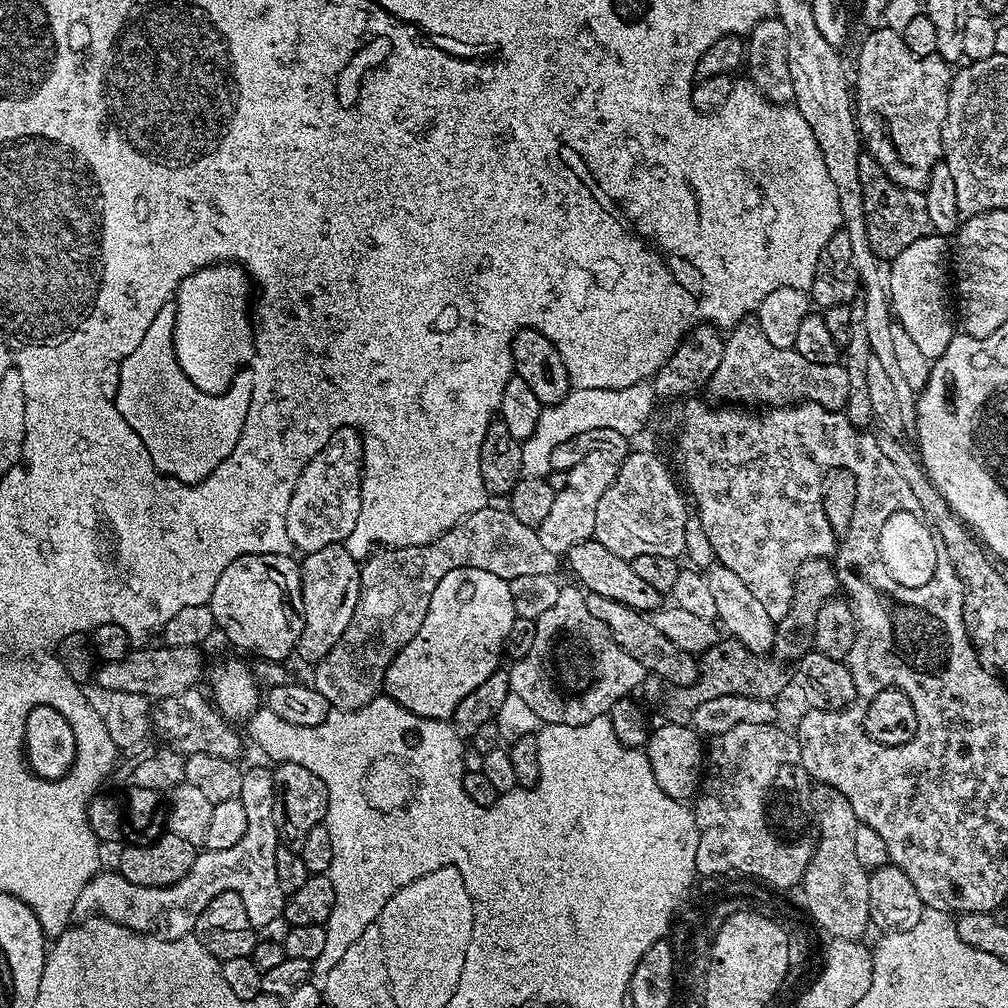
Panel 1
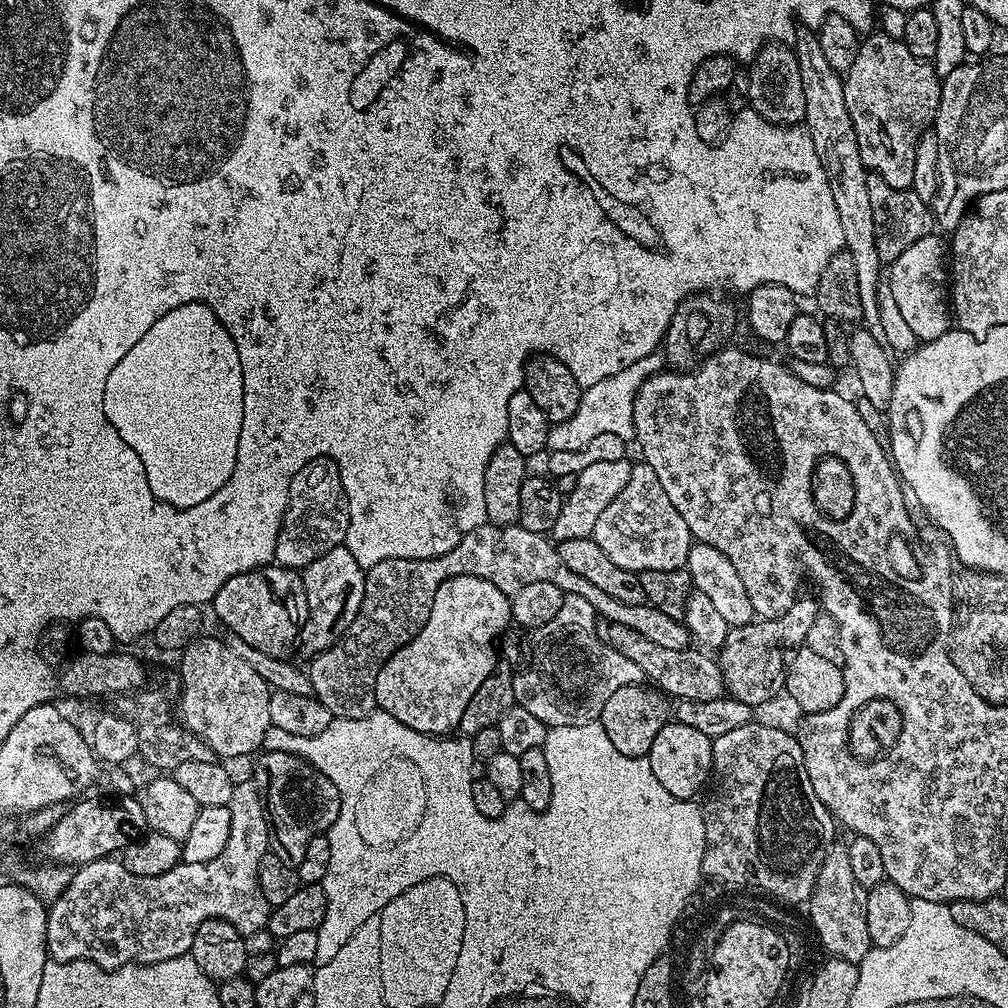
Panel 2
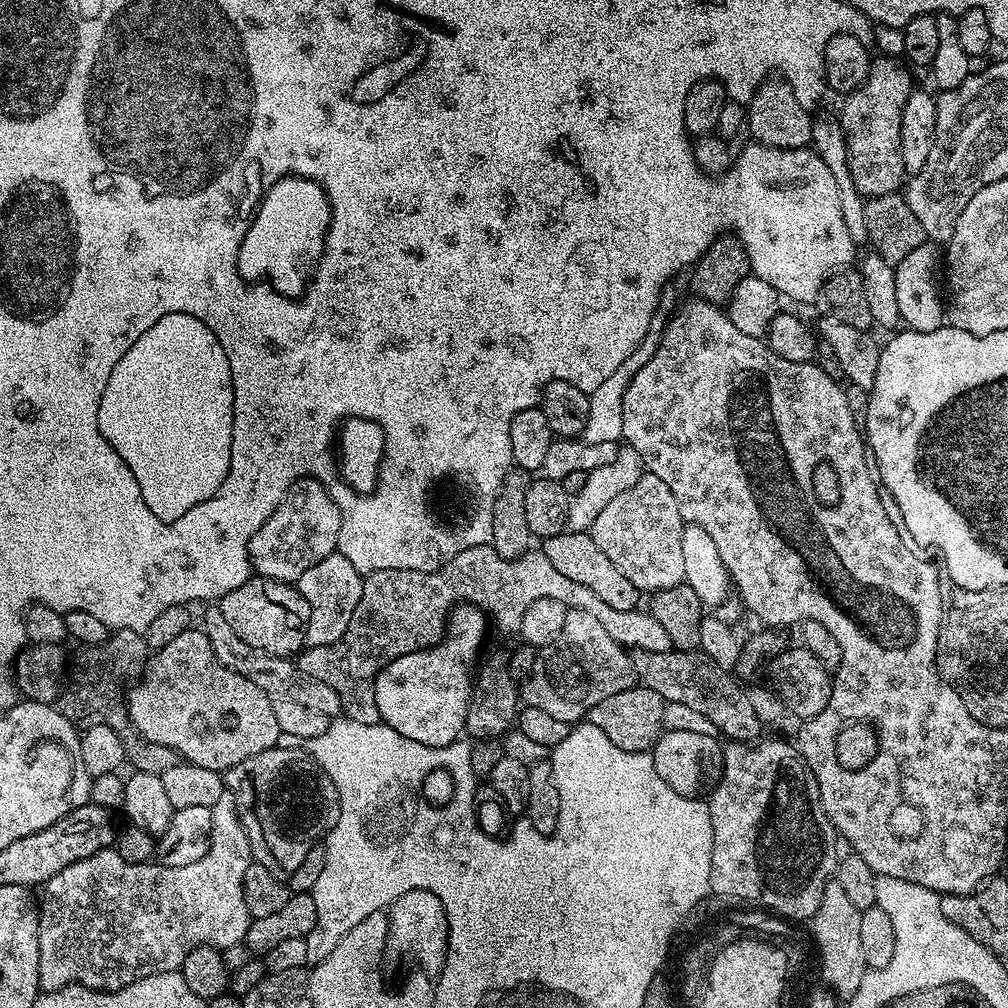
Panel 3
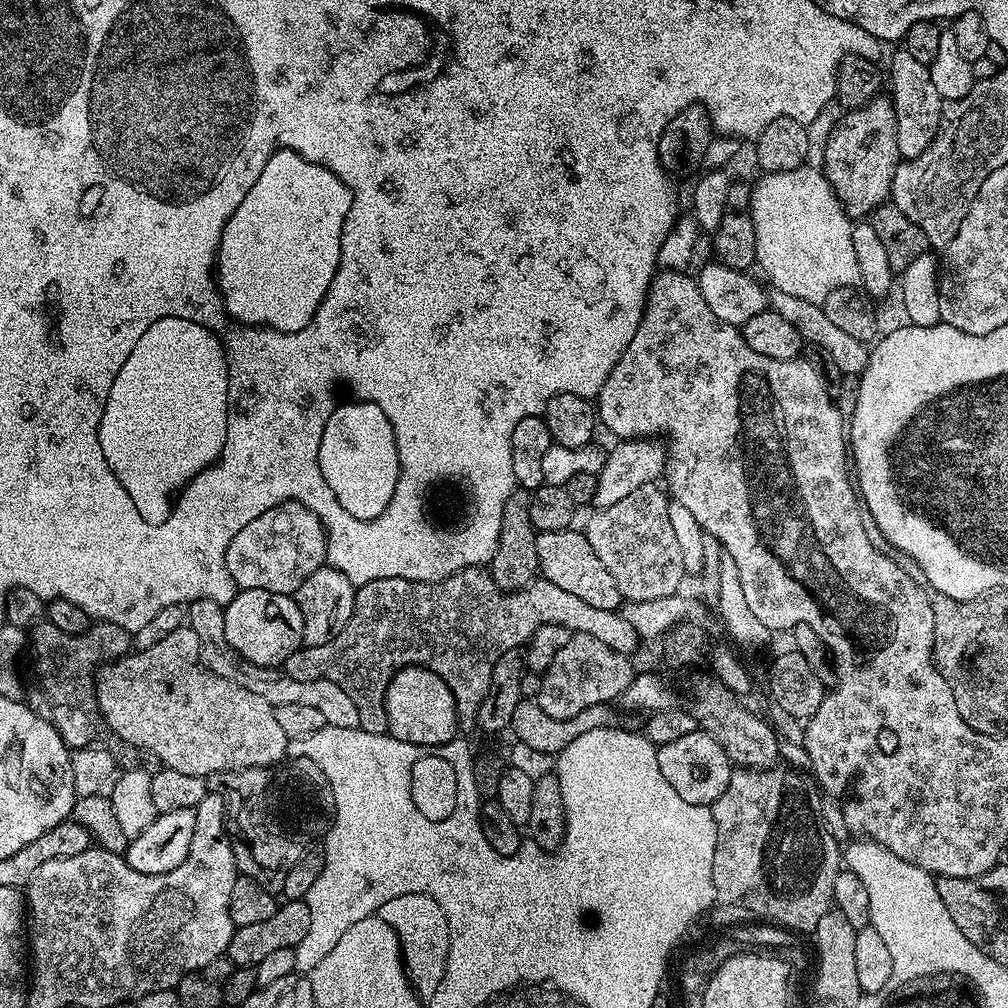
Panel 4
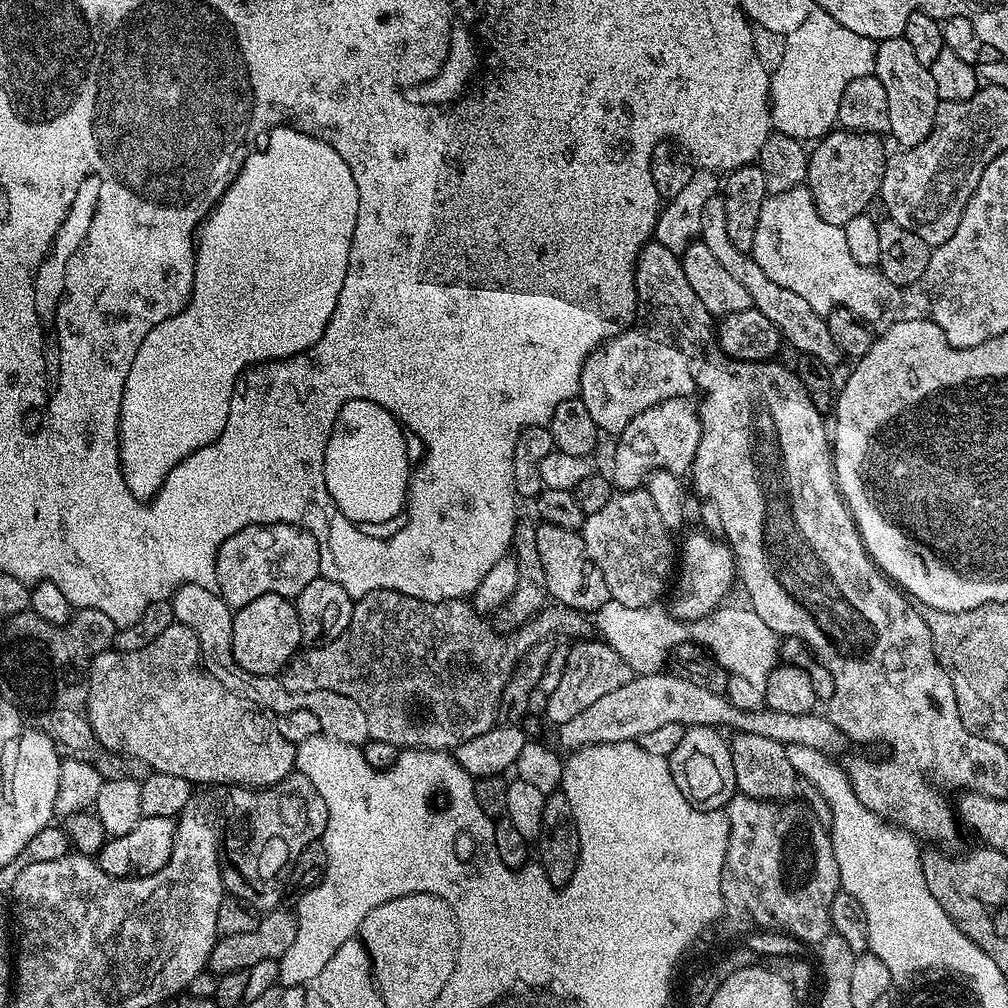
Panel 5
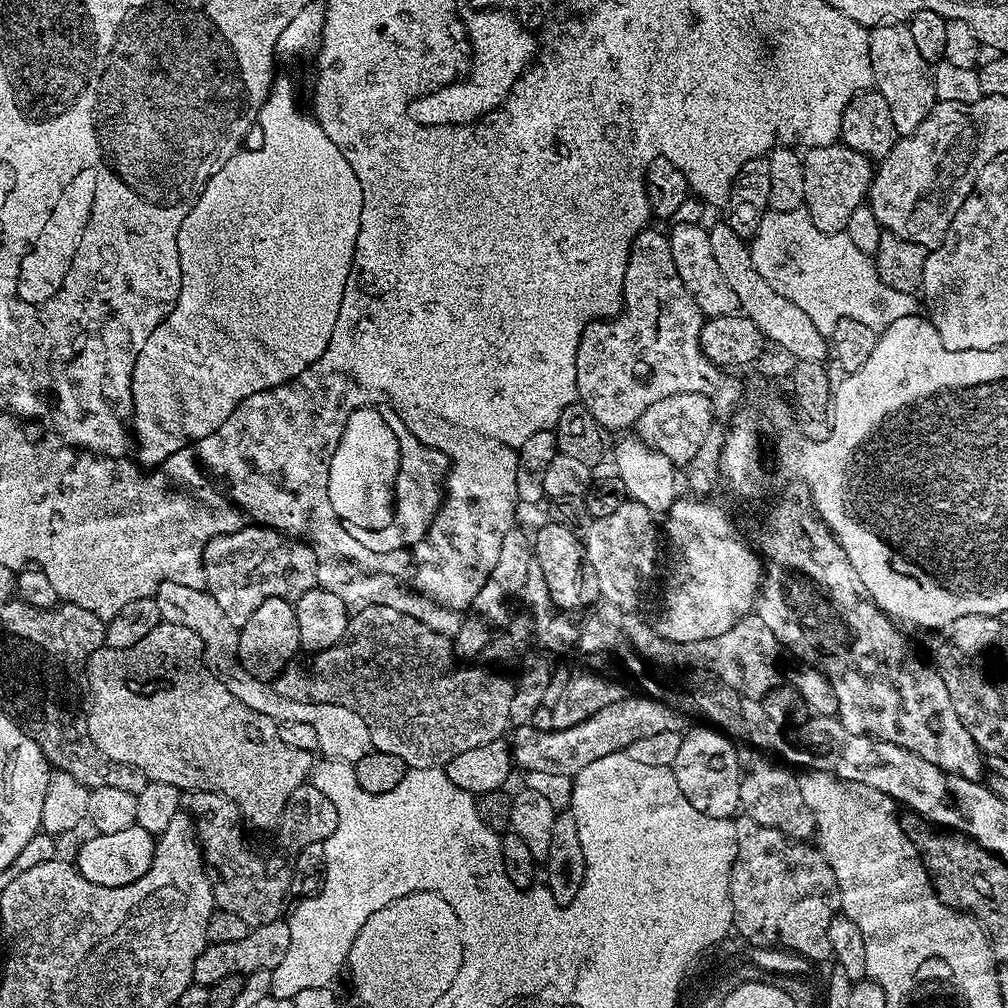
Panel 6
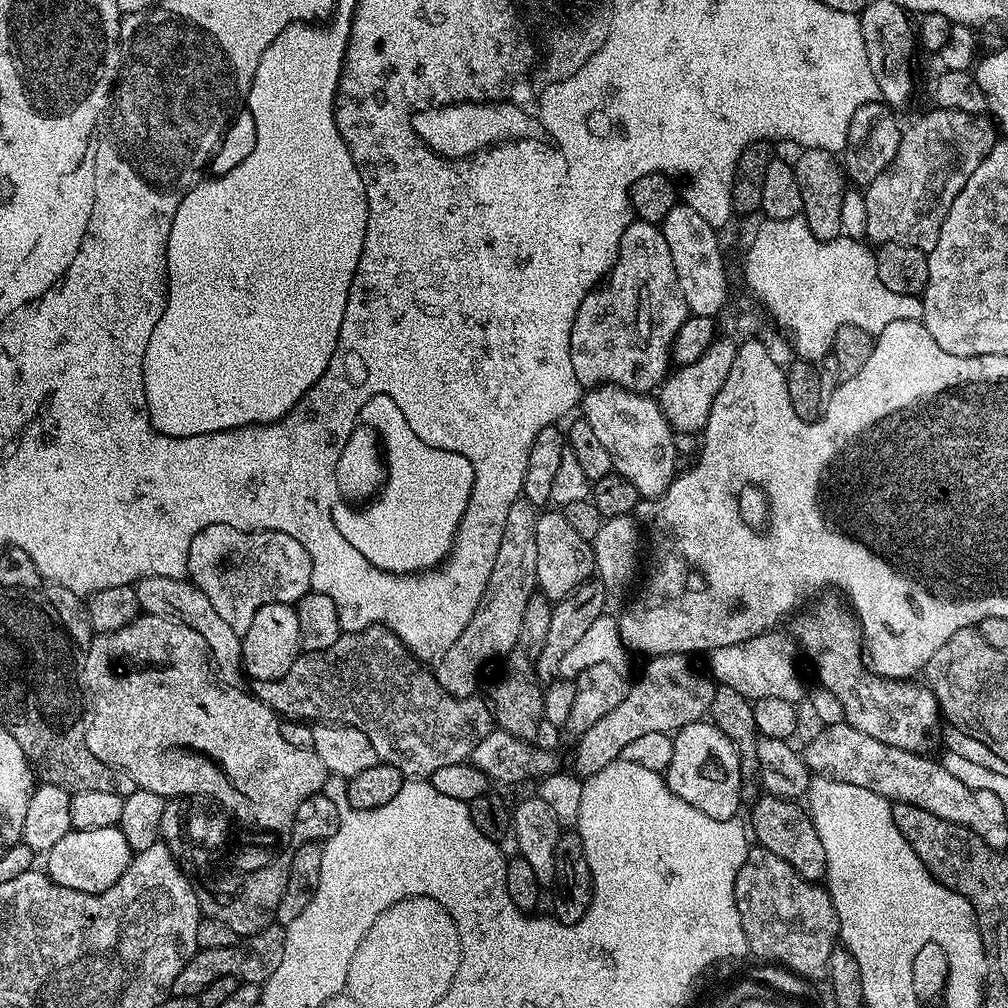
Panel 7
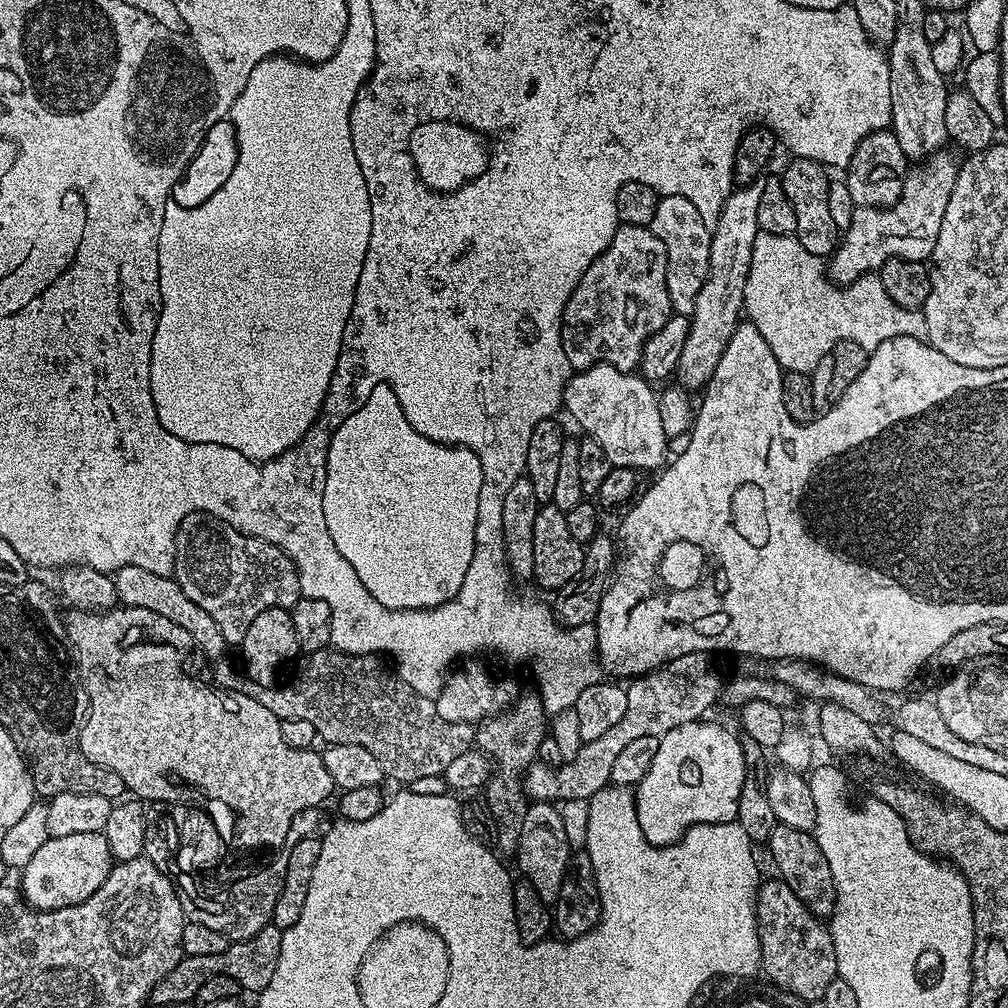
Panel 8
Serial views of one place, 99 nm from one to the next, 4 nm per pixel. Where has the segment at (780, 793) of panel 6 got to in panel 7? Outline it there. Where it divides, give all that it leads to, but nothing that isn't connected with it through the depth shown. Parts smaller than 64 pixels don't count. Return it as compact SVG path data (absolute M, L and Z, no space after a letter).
M764 794L751 805L750 812L750 828L759 847L778 854L778 858L787 862L802 878L820 882L827 877L826 849L822 846L822 838L818 838L818 830L812 825L811 815L799 803L779 800L777 796Z

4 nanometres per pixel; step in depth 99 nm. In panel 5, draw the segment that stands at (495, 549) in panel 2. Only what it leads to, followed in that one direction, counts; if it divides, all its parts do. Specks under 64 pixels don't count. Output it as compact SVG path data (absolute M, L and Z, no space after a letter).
M374 590L353 603L350 626L346 626L343 634L329 644L308 646L297 651L284 671L279 673L280 681L291 692L334 690L338 694L346 694L346 698L354 698L366 714L371 739L380 744L401 744L399 747L404 750L421 743L420 728L412 721L412 703L419 696L424 696L424 704L432 721L424 728L423 747L434 752L455 750L460 744L469 742L470 738L498 724L500 695L512 677L518 660L512 651L524 654L535 644L551 641L551 636L584 638L590 632L590 620L585 613L563 606L541 608L537 616L517 628L510 638L495 627L492 629L484 620L487 619L481 618L467 599L427 604L424 600L394 590Z

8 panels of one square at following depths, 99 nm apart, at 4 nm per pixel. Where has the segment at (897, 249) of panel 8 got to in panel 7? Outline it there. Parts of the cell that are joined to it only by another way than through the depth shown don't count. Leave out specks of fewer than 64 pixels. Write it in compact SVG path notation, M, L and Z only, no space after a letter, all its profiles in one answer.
M933 107L932 112L922 117L917 124L903 129L898 154L894 162L874 178L863 189L866 202L866 237L873 245L905 244L914 246L926 254L938 246L938 234L942 230L942 222L946 222L946 214L950 214L950 206L954 206L954 198L962 194L962 186L970 182L970 174L978 170L982 158L990 154L996 145L998 129L987 115L971 116L958 110Z

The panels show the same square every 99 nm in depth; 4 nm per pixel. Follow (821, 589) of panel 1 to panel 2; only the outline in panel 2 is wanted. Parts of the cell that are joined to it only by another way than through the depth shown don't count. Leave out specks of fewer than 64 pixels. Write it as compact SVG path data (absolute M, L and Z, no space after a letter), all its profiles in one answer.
M801 595L790 606L790 610L778 618L729 627L726 642L722 642L718 649L718 663L727 695L743 704L759 706L766 703L776 691L781 691L786 654L804 644L806 633L810 631L810 626L814 626L814 618L822 615L821 605L813 597L812 600Z

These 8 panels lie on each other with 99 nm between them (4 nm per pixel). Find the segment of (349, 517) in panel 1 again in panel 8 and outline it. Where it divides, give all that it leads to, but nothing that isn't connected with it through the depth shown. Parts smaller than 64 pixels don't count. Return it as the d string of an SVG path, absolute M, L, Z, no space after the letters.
M195 512L176 531L172 576L190 602L198 602L222 630L225 645L239 646L250 622L271 608L291 609L301 599L300 576L294 562L276 544L234 530L209 512Z

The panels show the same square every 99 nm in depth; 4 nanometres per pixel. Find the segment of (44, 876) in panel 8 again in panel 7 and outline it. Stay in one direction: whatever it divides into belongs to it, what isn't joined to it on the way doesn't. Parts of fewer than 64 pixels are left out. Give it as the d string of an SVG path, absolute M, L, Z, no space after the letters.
M118 826L99 830L73 829L54 844L46 854L48 877L66 889L82 893L104 893L118 882L129 868L134 853Z

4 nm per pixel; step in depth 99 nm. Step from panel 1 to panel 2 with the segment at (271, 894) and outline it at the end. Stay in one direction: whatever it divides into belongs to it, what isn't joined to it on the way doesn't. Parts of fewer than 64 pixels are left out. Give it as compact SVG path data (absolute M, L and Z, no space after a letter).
M233 783L228 803L230 834L225 849L208 862L187 864L179 862L164 874L140 877L130 874L116 858L105 858L81 864L72 872L72 881L59 898L51 901L46 922L48 955L53 961L65 964L71 960L89 960L99 968L121 968L127 964L157 964L170 958L189 955L192 935L207 920L223 920L238 930L241 937L263 929L268 923L270 905L260 889L258 866L270 851L268 817L264 815L264 801L255 783Z

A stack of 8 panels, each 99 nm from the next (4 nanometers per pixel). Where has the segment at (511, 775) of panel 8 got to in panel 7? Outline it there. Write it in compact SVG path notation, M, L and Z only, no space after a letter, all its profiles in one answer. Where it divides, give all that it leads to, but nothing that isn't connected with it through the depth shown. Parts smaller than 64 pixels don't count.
M533 594L530 602L526 602L526 612L522 614L522 630L518 630L518 642L503 661L504 677L490 695L495 727L529 742L535 741L538 722L544 720L544 688L536 676L536 659L540 657L546 633L550 631L552 606L553 601L543 594Z

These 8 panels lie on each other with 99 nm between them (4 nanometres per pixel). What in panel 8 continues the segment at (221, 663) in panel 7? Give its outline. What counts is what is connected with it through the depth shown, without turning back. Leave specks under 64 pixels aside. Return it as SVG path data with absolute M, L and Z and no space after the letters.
M122 566L114 573L116 589L120 604L125 608L141 608L154 610L154 614L162 614L162 618L170 618L182 630L186 630L194 638L196 647L208 658L220 658L225 655L226 645L222 638L222 630L218 630L218 622L198 606L198 602L190 602L186 594L182 594L182 586L172 576L159 576L154 570L142 570L142 566Z

